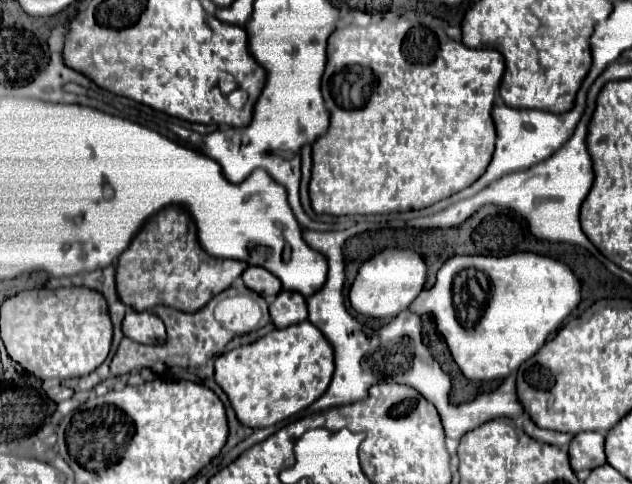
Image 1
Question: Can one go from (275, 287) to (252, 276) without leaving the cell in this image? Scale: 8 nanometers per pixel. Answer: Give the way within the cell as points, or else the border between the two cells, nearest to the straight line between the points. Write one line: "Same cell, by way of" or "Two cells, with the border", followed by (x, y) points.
Same cell, by way of (267, 276)

